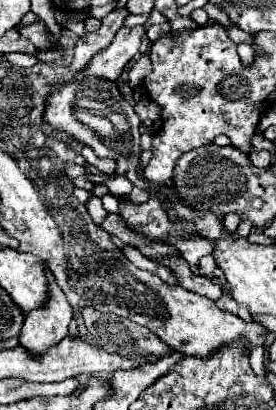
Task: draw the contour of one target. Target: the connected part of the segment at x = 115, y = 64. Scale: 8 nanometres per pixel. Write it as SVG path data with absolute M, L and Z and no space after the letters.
M122 27L116 33L114 41L104 51L92 57L92 61L86 67L88 73L94 73L110 81L118 81L128 61L132 61L138 55L144 35L146 35L144 27L132 27L132 29Z

